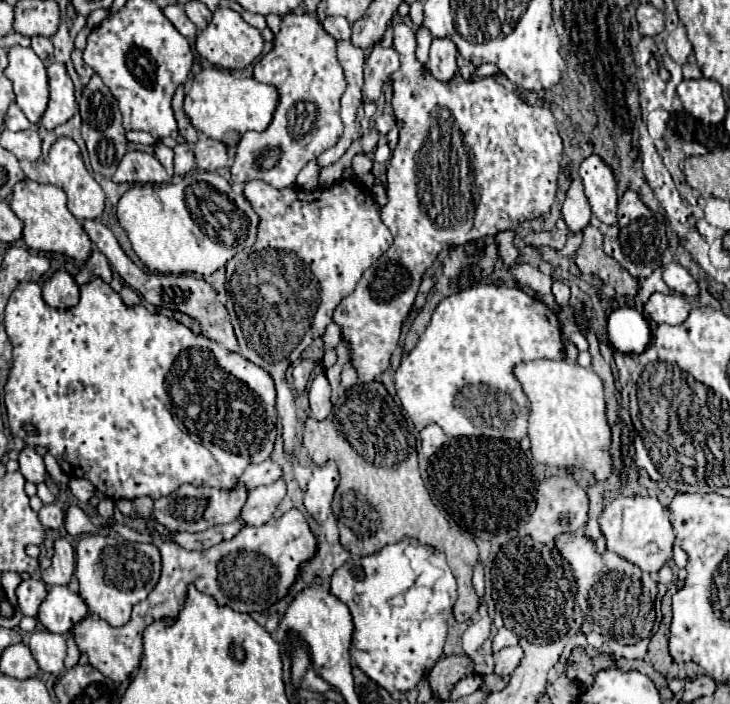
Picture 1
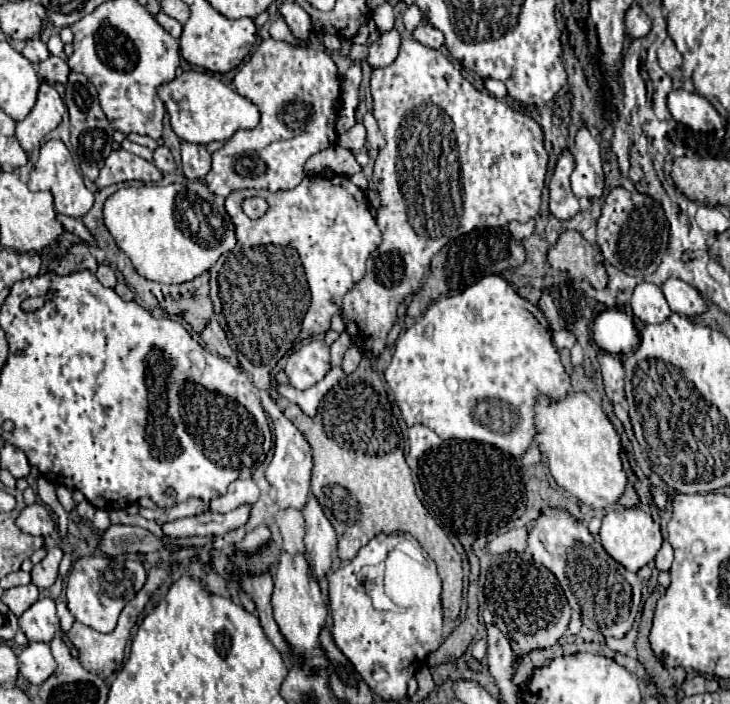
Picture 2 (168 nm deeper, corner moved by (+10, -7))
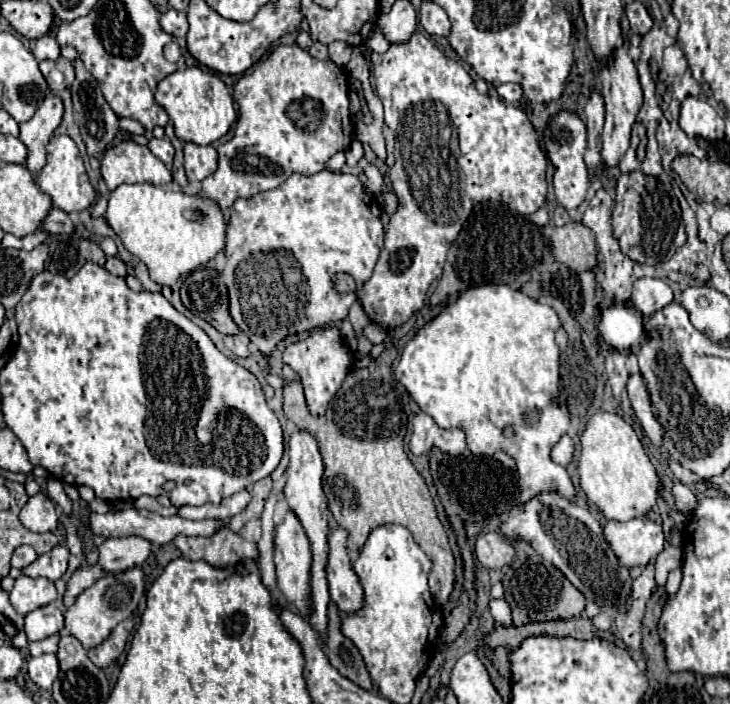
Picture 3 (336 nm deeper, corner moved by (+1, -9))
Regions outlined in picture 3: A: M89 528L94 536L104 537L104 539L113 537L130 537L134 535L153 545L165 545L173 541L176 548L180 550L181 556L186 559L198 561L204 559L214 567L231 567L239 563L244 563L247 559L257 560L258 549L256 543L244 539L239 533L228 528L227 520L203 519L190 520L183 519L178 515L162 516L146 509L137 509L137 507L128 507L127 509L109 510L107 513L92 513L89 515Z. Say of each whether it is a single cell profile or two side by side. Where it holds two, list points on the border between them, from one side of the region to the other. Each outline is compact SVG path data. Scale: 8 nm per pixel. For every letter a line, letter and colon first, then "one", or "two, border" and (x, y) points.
A: two, border (226, 526), (220, 526), (206, 536), (185, 535), (181, 533), (172, 540)

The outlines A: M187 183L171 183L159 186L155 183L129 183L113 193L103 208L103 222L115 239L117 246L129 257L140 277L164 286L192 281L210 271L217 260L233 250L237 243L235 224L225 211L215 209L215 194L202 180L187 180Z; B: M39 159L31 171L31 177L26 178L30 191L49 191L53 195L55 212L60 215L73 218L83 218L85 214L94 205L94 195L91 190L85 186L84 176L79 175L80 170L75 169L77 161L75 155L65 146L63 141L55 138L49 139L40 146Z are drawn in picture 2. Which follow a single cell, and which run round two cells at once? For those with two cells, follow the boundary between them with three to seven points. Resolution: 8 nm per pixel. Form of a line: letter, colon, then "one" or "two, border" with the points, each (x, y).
A: one
B: one

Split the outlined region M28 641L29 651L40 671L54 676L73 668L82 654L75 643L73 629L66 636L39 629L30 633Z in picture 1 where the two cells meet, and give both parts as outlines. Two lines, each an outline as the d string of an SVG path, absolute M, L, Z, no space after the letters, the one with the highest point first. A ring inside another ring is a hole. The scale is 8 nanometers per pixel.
M47 629L30 633L29 651L39 665L40 671L58 676L64 672L64 661L67 653L66 637L53 634Z
M71 629L65 637L67 653L64 661L64 670L69 670L78 663L77 661L79 660L79 655L81 655L82 653L79 651L79 648L75 643L73 629Z

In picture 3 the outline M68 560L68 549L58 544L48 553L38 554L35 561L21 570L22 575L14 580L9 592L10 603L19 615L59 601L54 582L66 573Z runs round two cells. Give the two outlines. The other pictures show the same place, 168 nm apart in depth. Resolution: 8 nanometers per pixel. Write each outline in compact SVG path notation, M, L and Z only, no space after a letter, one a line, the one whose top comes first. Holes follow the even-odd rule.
M58 544L57 547L53 547L48 553L38 554L37 559L24 567L21 572L22 575L32 578L44 577L55 582L66 573L68 560L68 549L65 545Z
M20 575L14 580L14 587L9 592L10 603L19 615L25 616L38 607L59 601L54 585L54 582L44 577Z

